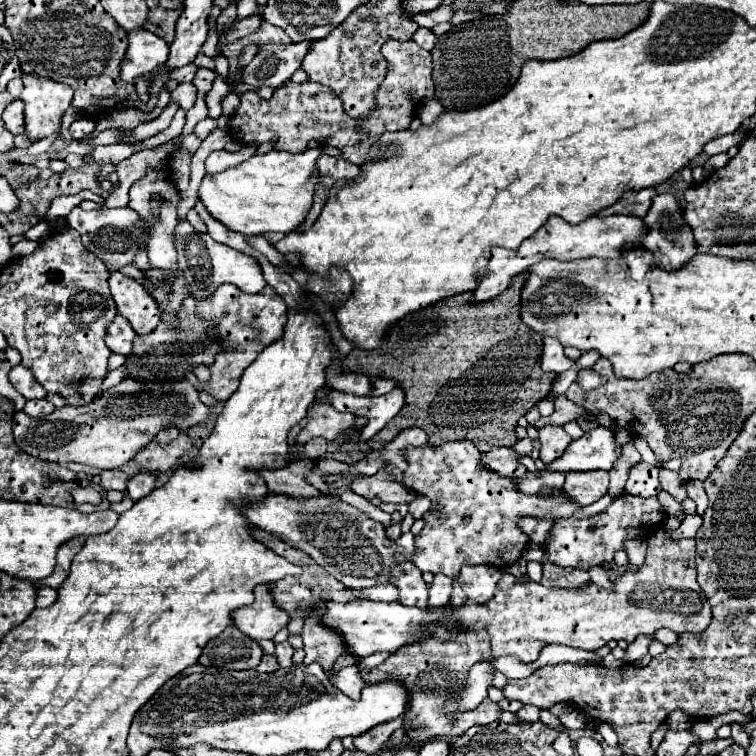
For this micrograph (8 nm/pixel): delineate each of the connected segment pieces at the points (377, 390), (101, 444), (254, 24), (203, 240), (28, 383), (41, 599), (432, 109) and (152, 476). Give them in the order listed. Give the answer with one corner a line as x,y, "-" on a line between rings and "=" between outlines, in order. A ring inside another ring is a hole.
376,378
376,380
372,382
372,390
370,390
370,394
368,394
368,396
380,396
380,394
386,394
386,392
390,392
394,386
396,386
396,382
394,382
394,380
=
124,378
116,388
104,392
102,398
86,406
64,406
42,418
32,418
24,412
14,414
14,442
16,446
40,460
70,464
80,462
98,468
120,468
132,460
142,446
152,442
160,428
192,428
206,422
210,408
200,402
198,392
188,380
178,382
130,382
-
176,390
176,392
164,392
=
256,15
242,19
230,30
220,35
217,49
219,50
224,44
234,42
240,38
250,35
252,32
255,32
259,28
261,21
262,18
=
188,220
178,222
178,226
174,230
174,242
176,242
176,252
178,252
178,262
176,262
176,272
174,272
172,284
162,280
162,272
156,270
152,264
144,272
150,286
156,288
152,292
152,298
156,300
160,310
176,314
180,310
184,298
188,298
188,296
192,296
196,300
208,298
222,284
234,284
246,294
258,294
260,290
264,290
266,280
262,276
262,270
258,270
258,262
254,262
254,258
246,258
244,254
230,250
230,246
222,246
222,244
214,242
208,234
194,232
194,228
190,226
-
202,292
210,292
210,294
202,294
=
18,364
10,370
8,374
12,386
26,398
26,400
32,400
32,398
44,398
46,392
42,390
42,386
38,386
38,382
34,382
34,376
30,374
30,370
26,370
26,366
=
42,586
38,588
38,598
36,598
36,608
46,608
50,604
56,602
56,590
54,588
48,588
48,586
=
426,98
424,102
422,102
422,106
420,106
420,110
418,110
418,114
420,114
420,118
422,118
422,124
426,124
426,126
430,126
436,118
438,118
438,114
442,114
442,104
436,100
436,98
=
136,472
130,480
128,480
128,494
132,500
140,500
144,496
148,496
154,488
156,488
156,472

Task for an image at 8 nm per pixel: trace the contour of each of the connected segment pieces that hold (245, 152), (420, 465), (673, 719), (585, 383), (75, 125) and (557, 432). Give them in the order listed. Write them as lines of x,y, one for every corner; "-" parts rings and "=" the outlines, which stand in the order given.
249,144
249,146
244,146
238,152
228,152
224,149
214,151
211,153
205,161
205,168
207,173
216,174
220,173
232,166
236,166
253,156
257,151
258,145
=
448,442
442,446
420,446
408,448
406,460
408,470
404,472
404,486
414,490
416,494
430,496
438,500
436,508
424,514
424,528
414,538
416,554
412,562
422,572
446,574
456,578
460,568
466,564
492,564
498,568
506,568
516,562
526,548
526,534
518,530
520,516
534,518
588,518
598,514
610,506
614,496
606,494
598,502
590,506
578,506
576,502
568,502
564,496
524,496
514,486
512,478
498,478
498,474
490,474
482,470
478,458
480,450
472,442
=
674,710
674,714
668,716
668,726
674,730
688,730
692,728
692,716
688,716
684,710
=
580,370
580,372
578,372
578,384
580,384
584,390
598,388
602,382
604,382
604,378
602,378
600,374
594,374
594,370
=
80,118
80,120
76,120
76,122
72,122
72,126
70,126
70,136
74,138
74,140
82,140
82,138
86,138
86,136
90,136
92,132
94,132
94,122
92,120
88,120
88,118
=
544,426
540,430
540,460
544,464
554,462
556,458
562,456
562,452
568,448
568,444
572,442
570,434
566,434
566,430
562,426

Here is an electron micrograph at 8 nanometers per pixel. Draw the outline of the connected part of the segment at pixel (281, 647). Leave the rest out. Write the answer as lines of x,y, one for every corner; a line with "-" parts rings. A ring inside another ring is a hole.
290,642
276,644
276,658
278,658
280,668
290,668
292,666
292,652
294,652
294,648
290,646

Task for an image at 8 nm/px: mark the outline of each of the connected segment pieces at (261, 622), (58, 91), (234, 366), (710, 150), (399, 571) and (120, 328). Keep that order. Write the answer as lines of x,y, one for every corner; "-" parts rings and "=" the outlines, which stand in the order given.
266,584
258,586
256,600
250,606
244,606
232,614
234,626
242,634
254,640
262,640
262,638
272,640
282,628
286,628
288,620
290,616
284,610
274,606
272,594
=
22,76
22,102
26,106
26,138
36,142
60,134
62,116
68,110
74,90
66,84
=
228,350
218,356
218,362
214,362
214,366
210,366
212,380
210,380
210,384
202,384
202,388
208,394
212,394
216,400
224,402
236,392
244,370
246,368
242,364
238,364
238,358
234,358
234,354
230,354
230,350
=
738,128
734,134
724,134
722,138
716,138
712,142
708,142
704,146
704,152
708,156
720,154
720,152
728,152
732,146
742,146
742,142
746,140
746,136
748,136
748,130
746,128
=
400,562
394,566
390,572
390,584
400,590
398,602
428,610
428,586
422,580
422,572
412,562
=
116,314
114,320
110,322
108,330
106,330
104,342
106,342
106,346
108,346
112,352
128,356
134,338
136,338
136,334
134,334
132,326
128,326
128,322
126,322
120,314

